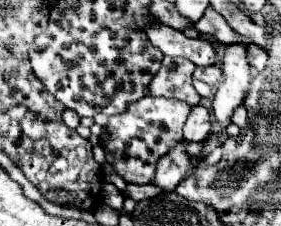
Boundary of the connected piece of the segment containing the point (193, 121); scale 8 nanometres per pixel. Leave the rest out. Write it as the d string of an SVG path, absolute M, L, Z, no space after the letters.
M196 105L184 123L184 141L186 143L206 143L212 135L212 117L210 111Z

